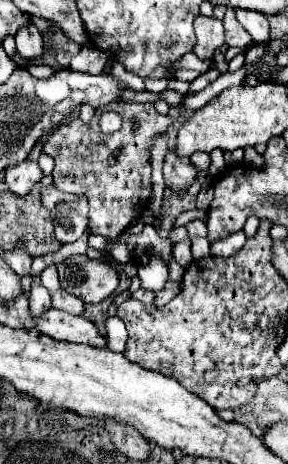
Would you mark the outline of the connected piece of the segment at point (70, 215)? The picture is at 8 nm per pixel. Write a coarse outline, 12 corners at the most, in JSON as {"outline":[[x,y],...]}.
{"outline":[[55,186],[41,190],[57,242],[75,242],[87,230],[85,196]]}

